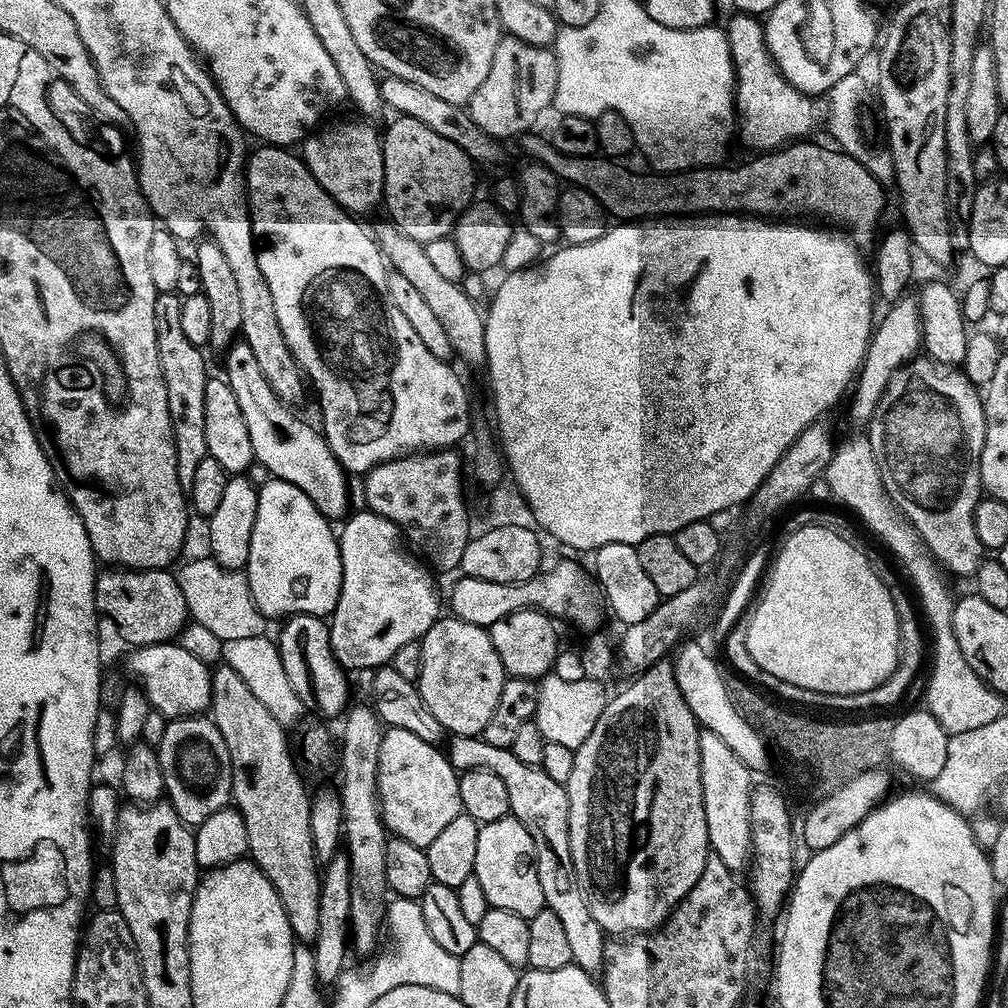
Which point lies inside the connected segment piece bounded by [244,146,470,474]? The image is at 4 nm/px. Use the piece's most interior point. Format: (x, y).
(382, 395)

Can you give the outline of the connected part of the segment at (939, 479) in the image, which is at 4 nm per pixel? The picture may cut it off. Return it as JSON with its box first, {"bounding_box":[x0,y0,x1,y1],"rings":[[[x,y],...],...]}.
{"bounding_box":[866,358,988,577],"rings":[[[917,358],[902,365],[890,378],[874,414],[868,419],[866,435],[874,450],[876,465],[888,497],[901,516],[915,528],[933,560],[945,573],[975,577],[986,558],[978,538],[976,508],[982,499],[980,463],[988,433],[985,401],[976,385],[956,366],[938,364],[931,358]]]}

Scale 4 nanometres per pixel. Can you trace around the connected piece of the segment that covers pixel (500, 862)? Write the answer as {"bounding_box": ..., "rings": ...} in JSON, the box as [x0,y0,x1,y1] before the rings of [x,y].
{"bounding_box":[474,814,545,918],"rings":[[[511,814],[481,827],[478,854],[474,854],[474,875],[491,907],[510,910],[525,918],[531,918],[545,908],[542,885],[538,882],[534,842],[526,826]]]}

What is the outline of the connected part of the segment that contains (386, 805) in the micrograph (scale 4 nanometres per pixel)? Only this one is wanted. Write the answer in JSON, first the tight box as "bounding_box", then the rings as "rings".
{"bounding_box":[377,727,462,850],"rings":[[[389,727],[387,731],[383,733],[381,738],[381,750],[378,752],[377,794],[379,796],[380,814],[384,821],[384,827],[387,828],[387,831],[391,833],[393,837],[405,840],[406,842],[414,842],[414,846],[418,846],[425,850],[430,846],[430,842],[434,842],[434,838],[438,838],[438,833],[440,833],[440,831],[443,830],[455,816],[461,815],[462,812],[460,807],[460,776],[448,760],[447,755],[445,755],[441,749],[439,752],[438,749],[440,748],[437,747],[436,744],[427,744],[422,741],[421,738],[418,738],[417,735],[412,734],[408,730]]]}

